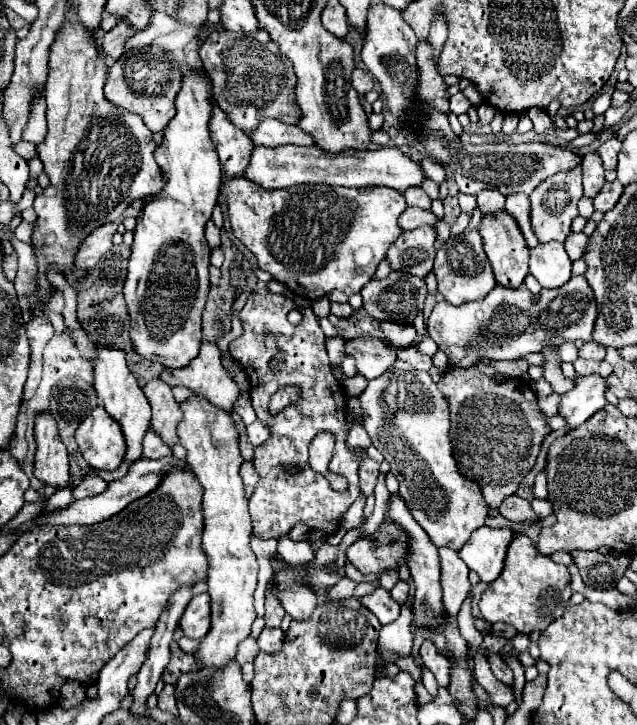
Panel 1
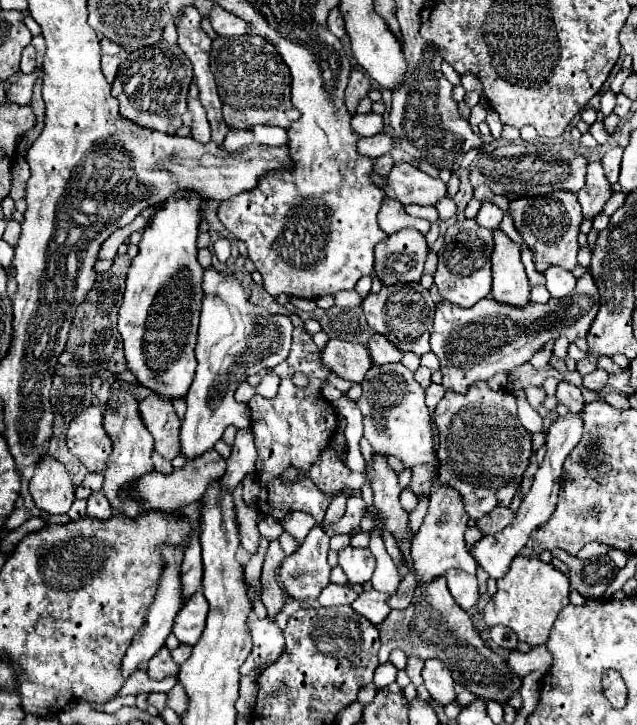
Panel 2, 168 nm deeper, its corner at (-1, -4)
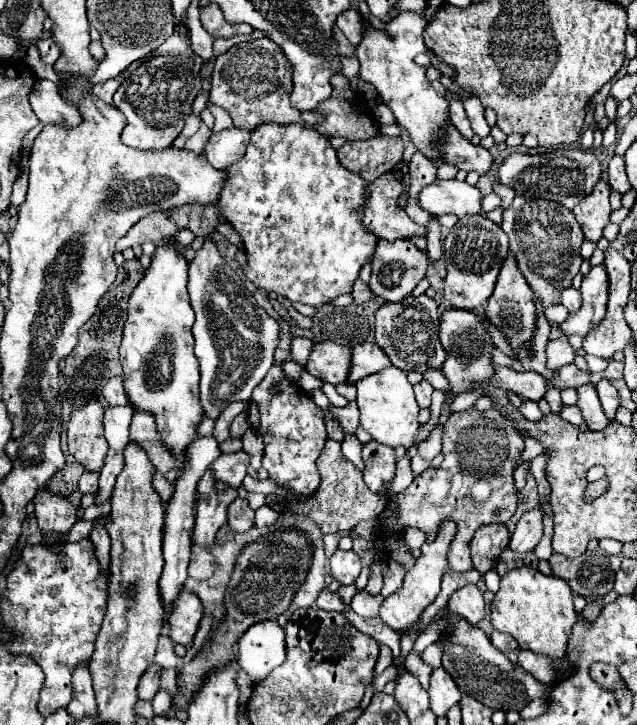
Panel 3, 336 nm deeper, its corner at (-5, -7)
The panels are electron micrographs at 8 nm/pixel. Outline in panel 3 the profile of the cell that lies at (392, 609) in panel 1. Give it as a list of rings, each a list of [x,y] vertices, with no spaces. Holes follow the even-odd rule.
[[[365,589],[359,591],[353,601],[351,601],[351,609],[361,615],[361,617],[377,617],[379,615],[379,607],[383,603],[381,595],[371,595]]]

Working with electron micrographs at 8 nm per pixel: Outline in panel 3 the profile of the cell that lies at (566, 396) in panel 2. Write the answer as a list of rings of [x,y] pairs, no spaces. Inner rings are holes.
[[[591,383],[583,385],[577,389],[579,393],[579,409],[589,425],[591,431],[601,431],[609,425],[609,419],[607,415],[603,415],[603,409],[599,407],[599,397],[597,397],[597,391]]]

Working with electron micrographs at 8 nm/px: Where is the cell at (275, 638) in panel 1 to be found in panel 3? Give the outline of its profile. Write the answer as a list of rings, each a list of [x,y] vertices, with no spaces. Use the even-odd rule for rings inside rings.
[[[259,621],[251,625],[237,641],[239,667],[253,683],[265,679],[285,659],[285,631],[277,621]]]

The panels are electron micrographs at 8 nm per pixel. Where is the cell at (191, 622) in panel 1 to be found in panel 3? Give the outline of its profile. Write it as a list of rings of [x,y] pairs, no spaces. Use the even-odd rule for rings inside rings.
[[[181,591],[173,603],[173,609],[171,609],[171,615],[167,621],[169,623],[169,637],[175,643],[191,645],[201,617],[203,617],[201,599],[195,593]]]

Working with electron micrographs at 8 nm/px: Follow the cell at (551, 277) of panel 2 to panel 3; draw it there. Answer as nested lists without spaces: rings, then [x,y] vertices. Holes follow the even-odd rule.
[[[567,287],[567,291],[561,295],[561,303],[569,309],[569,313],[575,313],[581,309],[581,293],[573,287]]]

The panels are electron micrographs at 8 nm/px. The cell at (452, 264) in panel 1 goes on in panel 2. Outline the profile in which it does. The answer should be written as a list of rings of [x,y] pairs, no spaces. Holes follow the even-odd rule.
[[[457,220],[447,228],[445,244],[439,250],[439,264],[435,270],[435,286],[443,300],[457,306],[471,308],[481,298],[491,294],[491,252],[493,236],[491,230],[477,226],[475,220]]]

